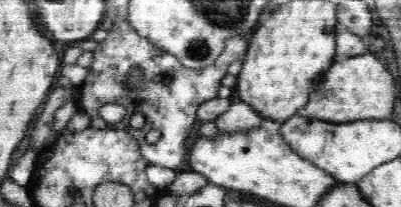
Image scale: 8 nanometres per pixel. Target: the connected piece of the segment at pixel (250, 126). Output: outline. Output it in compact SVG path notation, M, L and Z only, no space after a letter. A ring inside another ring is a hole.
M243 101L232 103L231 110L217 120L216 126L222 136L235 136L235 134L247 134L263 128L265 117L255 107Z

